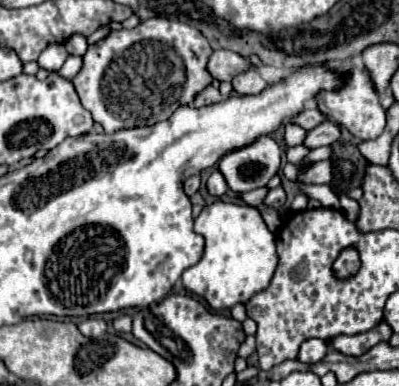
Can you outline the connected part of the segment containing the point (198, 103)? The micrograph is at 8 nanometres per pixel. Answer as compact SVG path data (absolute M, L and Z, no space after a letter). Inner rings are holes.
M208 85L208 87L204 87L198 95L196 95L196 99L194 99L194 107L202 107L202 105L210 105L210 103L216 103L216 101L222 101L222 95L220 95L220 91L216 89L216 87L212 87L212 85Z

